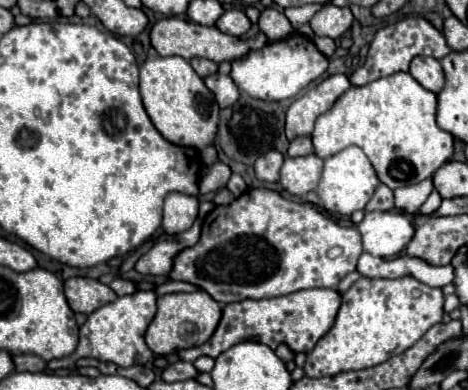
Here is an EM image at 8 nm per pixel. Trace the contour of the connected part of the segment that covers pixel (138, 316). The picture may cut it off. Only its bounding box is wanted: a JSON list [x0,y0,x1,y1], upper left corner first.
[47,291,155,370]

